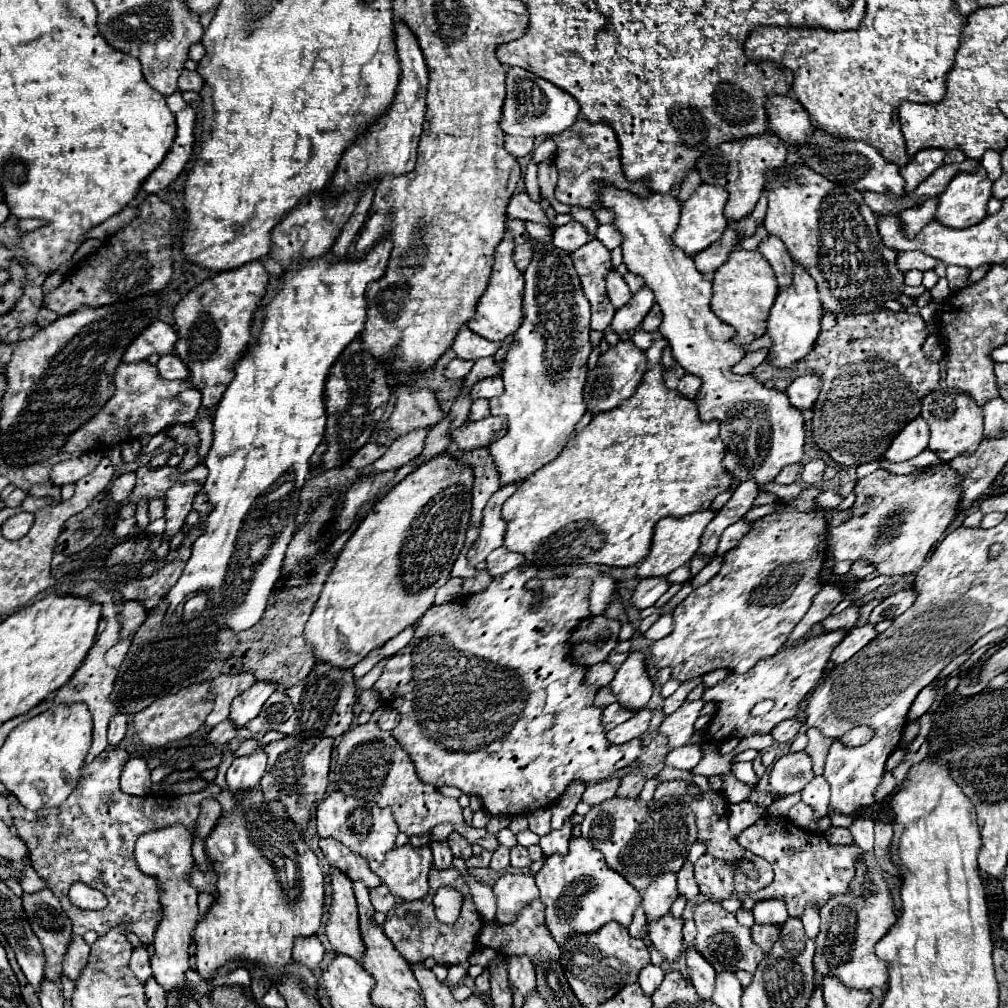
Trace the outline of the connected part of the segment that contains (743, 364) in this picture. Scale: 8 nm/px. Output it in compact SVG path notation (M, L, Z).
M759 349L759 351L753 351L753 353L747 353L737 365L733 365L733 373L751 373L759 363L763 363L763 359L767 357L767 349Z

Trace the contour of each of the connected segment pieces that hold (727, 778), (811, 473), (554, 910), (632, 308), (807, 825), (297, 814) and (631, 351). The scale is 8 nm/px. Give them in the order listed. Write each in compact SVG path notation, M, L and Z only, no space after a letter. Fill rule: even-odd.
M723 775L723 781L725 781L723 793L727 795L729 803L739 803L739 801L747 799L751 793L751 787L753 787L753 785L747 785L747 783L735 779L735 775Z
M815 459L815 461L809 461L803 471L801 471L801 481L805 485L819 485L823 481L823 471L825 471L825 461L823 459Z
M583 837L569 841L567 857L545 859L535 881L541 891L539 899L545 905L545 925L559 947L563 947L569 937L577 933L591 935L611 921L629 927L641 899L641 895L619 873L603 863L603 855Z
M645 287L643 291L639 291L639 293L635 293L635 295L629 299L627 305L623 305L621 309L617 309L617 313L615 313L609 329L611 329L613 333L617 333L617 335L635 331L635 329L641 325L643 317L649 313L653 301L655 301L655 299L651 299L651 291L647 291L647 287Z
M799 801L797 805L793 805L793 807L789 809L789 815L787 815L787 817L789 817L797 827L807 829L807 831L819 831L819 833L823 833L823 831L827 831L827 829L831 827L829 815L825 815L825 817L821 817L821 819L815 819L815 813L813 813L811 805L807 805L807 803L803 803L803 801Z
M285 737L279 741L271 741L263 747L265 755L269 757L267 775L261 779L261 793L267 801L281 801L289 819L295 823L299 833L305 833L309 825L309 811L315 803L319 803L325 797L327 785L329 785L329 763L331 763L331 749L333 739L323 739L313 749L301 751L299 739Z
M621 341L615 349L609 349L607 353L603 353L599 357L597 367L587 377L587 395L585 395L587 409L593 415L615 409L621 401L625 401L627 397L633 395L633 391L637 389L637 383L641 383L641 377L645 371L647 371L645 353L639 351L631 341Z

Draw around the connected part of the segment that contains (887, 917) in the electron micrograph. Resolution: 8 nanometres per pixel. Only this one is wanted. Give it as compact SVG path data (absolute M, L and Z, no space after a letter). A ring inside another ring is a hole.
M865 863L857 865L857 875L851 881L851 893L847 895L835 895L831 897L823 907L821 907L821 931L815 939L817 951L813 957L813 967L815 973L823 977L837 977L847 989L873 989L873 987L885 987L887 985L887 967L881 963L875 955L875 943L891 929L891 925L897 921L895 909L893 909L893 899L889 895L887 883L883 881L881 873L875 869L869 869Z

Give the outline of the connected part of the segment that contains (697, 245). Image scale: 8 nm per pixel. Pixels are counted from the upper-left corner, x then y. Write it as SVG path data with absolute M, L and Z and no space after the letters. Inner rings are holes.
M699 185L691 197L681 205L681 219L677 225L677 231L673 233L673 245L683 249L687 255L695 255L709 247L713 241L717 241L723 231L727 229L727 219L723 217L723 207L727 201L727 191L717 185Z

